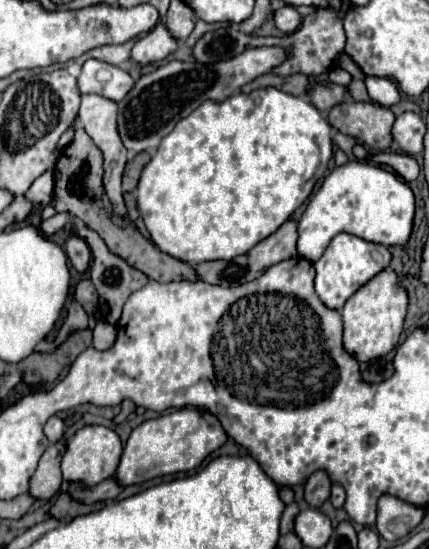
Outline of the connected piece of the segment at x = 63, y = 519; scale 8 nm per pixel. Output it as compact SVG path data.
M61 492L57 496L57 500L53 502L49 514L53 518L57 518L61 524L67 524L67 522L71 522L77 516L83 516L83 514L89 514L89 512L99 510L101 506L103 506L103 502L97 502L97 504L81 504L81 502L75 502L75 500L69 498L69 494Z

